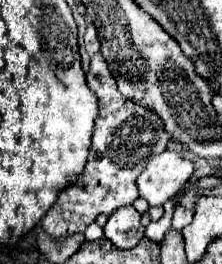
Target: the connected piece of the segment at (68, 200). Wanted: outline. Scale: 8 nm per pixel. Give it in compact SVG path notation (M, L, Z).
M102 53L92 55L92 63L88 69L88 87L98 97L100 113L94 125L92 147L80 183L62 191L56 199L56 205L52 205L52 209L42 219L44 231L50 233L54 239L82 233L90 223L94 223L100 213L112 215L118 207L134 203L138 199L136 177L150 159L154 159L168 147L170 141L162 119L154 111L122 97Z

